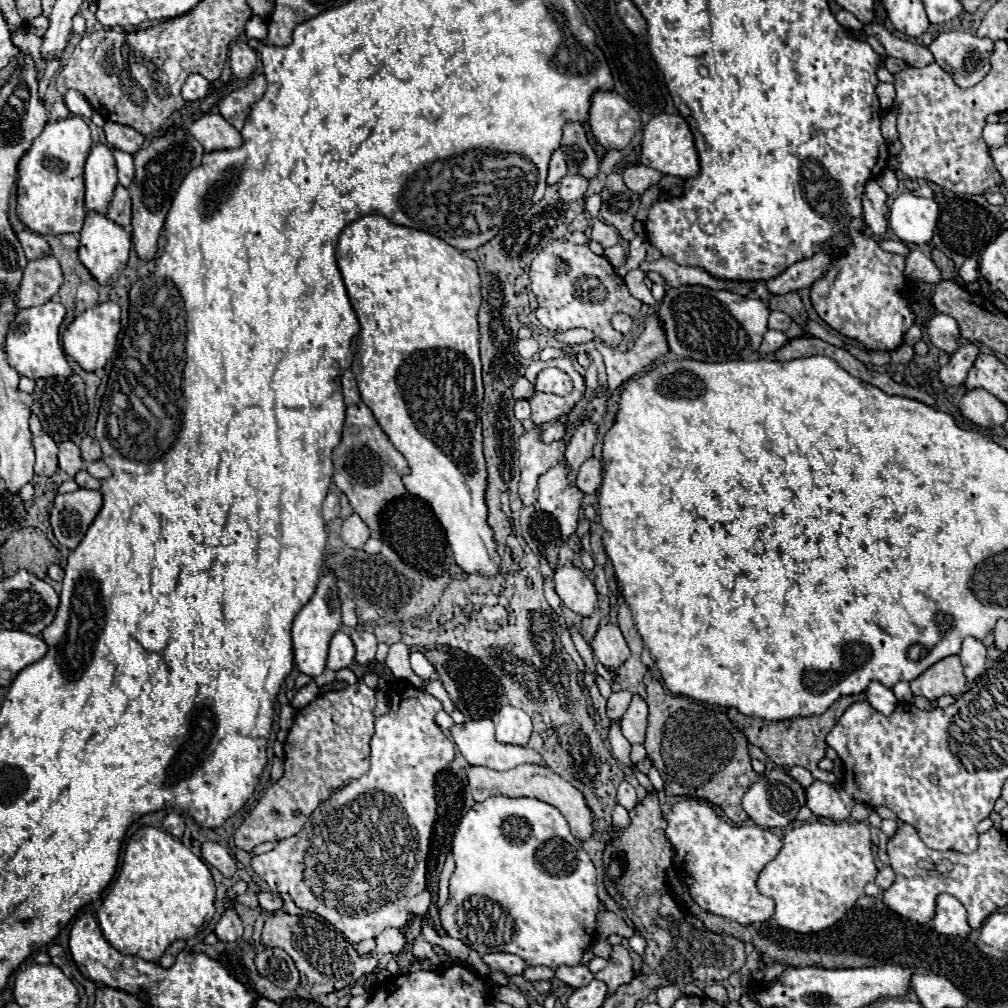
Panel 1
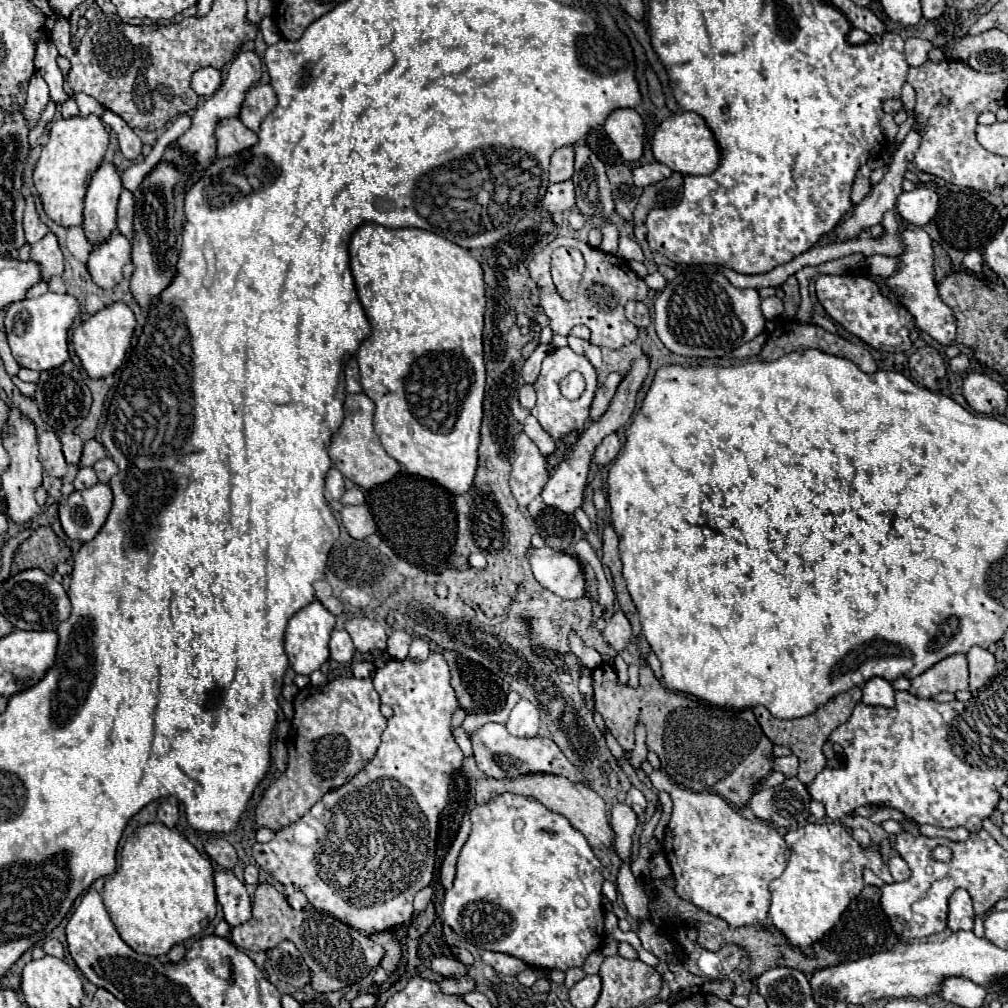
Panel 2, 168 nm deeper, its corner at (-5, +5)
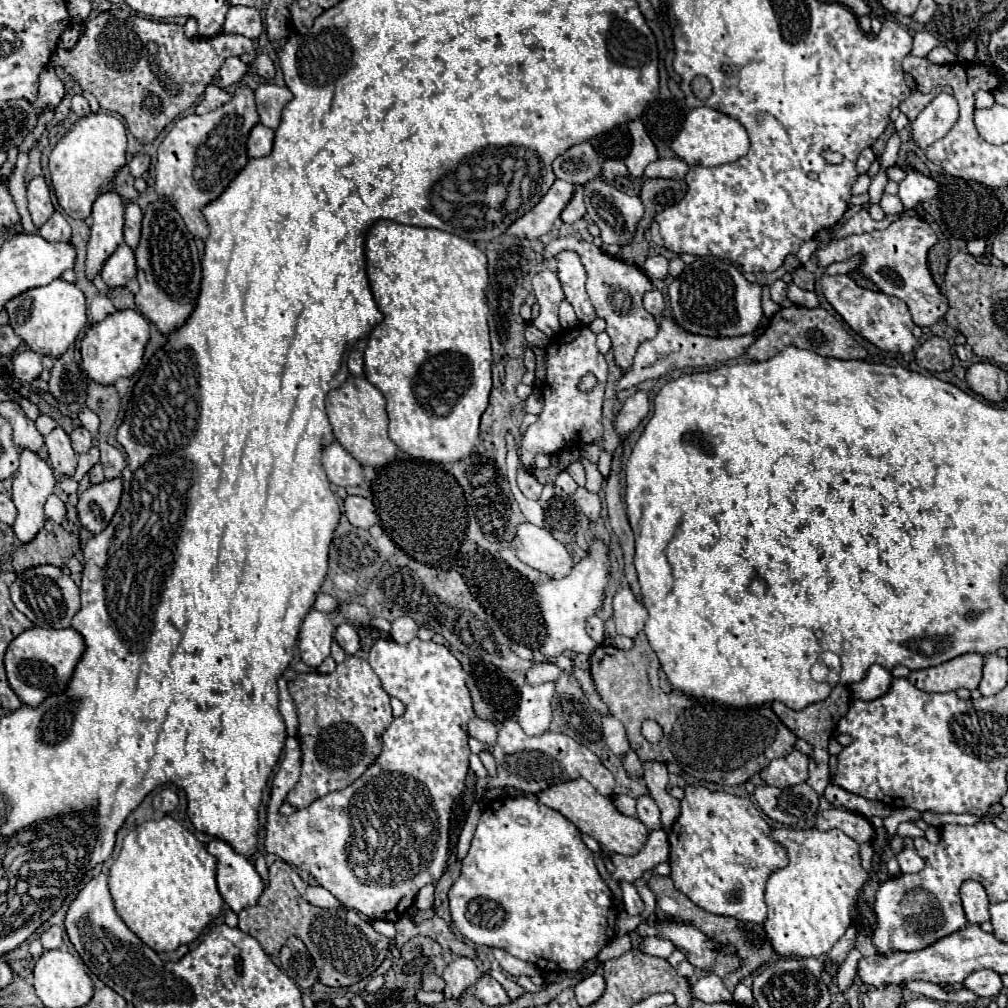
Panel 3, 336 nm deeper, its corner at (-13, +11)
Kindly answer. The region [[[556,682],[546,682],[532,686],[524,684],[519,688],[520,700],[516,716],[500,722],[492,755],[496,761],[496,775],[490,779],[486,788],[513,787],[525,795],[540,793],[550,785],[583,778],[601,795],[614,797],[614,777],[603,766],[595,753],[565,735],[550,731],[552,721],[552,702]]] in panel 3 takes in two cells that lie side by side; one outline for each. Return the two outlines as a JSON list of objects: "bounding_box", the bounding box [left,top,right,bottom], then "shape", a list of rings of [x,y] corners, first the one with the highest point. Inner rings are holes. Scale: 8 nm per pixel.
[{"bounding_box":[515,682,556,735],"shape":[[[556,682],[532,686],[524,684],[519,688],[520,700],[515,719],[525,734],[542,735],[550,730],[552,702]]]},{"bounding_box":[486,717,614,797],"shape":[[[515,717],[499,723],[498,737],[492,746],[492,755],[496,761],[496,775],[490,779],[486,788],[513,787],[525,795],[540,793],[550,785],[564,783],[572,779],[583,778],[601,795],[614,797],[614,777],[603,766],[595,753],[565,735],[548,730],[542,735],[530,736],[523,732]]]}]

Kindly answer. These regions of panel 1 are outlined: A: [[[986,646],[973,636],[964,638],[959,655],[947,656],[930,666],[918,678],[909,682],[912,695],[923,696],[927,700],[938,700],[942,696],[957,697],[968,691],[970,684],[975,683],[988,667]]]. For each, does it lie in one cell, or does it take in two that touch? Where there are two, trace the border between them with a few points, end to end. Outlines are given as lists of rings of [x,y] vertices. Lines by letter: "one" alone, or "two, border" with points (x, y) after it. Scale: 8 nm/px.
A: two, border (959, 655), (963, 673), (970, 683)

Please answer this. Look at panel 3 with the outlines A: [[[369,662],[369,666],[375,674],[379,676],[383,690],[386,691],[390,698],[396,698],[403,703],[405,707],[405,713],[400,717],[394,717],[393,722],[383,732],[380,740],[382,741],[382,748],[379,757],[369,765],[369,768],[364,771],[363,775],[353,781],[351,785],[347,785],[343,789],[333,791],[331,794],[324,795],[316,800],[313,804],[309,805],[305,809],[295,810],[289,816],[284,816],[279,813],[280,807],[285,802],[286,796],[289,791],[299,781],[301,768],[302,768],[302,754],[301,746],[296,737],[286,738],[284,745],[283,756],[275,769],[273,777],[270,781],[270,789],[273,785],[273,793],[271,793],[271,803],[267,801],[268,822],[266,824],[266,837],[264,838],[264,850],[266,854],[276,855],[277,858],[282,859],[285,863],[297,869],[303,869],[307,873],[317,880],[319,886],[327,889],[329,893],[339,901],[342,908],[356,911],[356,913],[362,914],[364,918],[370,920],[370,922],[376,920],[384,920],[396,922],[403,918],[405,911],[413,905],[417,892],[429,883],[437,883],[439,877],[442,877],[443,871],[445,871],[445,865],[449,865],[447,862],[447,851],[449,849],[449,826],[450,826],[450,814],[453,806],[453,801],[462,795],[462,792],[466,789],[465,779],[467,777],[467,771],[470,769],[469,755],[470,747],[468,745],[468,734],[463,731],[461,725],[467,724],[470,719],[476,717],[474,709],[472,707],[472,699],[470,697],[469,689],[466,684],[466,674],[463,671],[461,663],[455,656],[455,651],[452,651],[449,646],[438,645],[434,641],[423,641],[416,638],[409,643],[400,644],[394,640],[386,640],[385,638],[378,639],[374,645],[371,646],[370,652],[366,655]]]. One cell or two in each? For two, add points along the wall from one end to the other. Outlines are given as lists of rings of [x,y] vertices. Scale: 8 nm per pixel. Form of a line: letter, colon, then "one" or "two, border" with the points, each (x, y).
A: one

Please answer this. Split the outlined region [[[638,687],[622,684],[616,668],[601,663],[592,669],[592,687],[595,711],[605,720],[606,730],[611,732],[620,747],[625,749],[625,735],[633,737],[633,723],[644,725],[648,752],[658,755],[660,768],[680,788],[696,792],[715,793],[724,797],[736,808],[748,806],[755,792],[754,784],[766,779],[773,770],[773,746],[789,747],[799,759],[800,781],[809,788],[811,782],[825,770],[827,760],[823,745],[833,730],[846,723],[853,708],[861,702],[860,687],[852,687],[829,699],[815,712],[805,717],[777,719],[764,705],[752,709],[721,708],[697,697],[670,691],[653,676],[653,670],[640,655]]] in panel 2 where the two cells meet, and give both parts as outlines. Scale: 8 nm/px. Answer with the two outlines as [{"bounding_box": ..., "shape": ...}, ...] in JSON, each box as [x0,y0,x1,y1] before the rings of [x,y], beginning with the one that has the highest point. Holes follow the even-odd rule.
[{"bounding_box":[592,655,774,808],"shape":[[[640,655],[638,687],[622,684],[616,668],[601,663],[592,669],[595,711],[605,720],[620,747],[625,749],[625,735],[633,737],[633,723],[644,725],[648,752],[658,755],[660,768],[680,788],[715,793],[736,808],[748,806],[755,792],[754,784],[766,779],[773,770],[774,743],[766,737],[752,709],[721,708],[697,697],[670,691],[653,676],[653,670]]]},{"bounding_box":[752,687,861,788],"shape":[[[852,687],[848,691],[843,691],[843,693],[839,693],[829,699],[825,705],[819,706],[815,712],[805,717],[794,719],[777,719],[777,717],[771,715],[764,705],[756,705],[756,707],[752,707],[752,710],[766,737],[774,745],[789,747],[792,754],[797,756],[799,759],[799,773],[796,777],[809,788],[815,777],[826,769],[825,765],[828,759],[823,755],[823,745],[828,741],[829,736],[832,735],[836,727],[848,721],[850,715],[853,714],[853,708],[857,703],[861,702],[861,697],[861,688]]]}]

